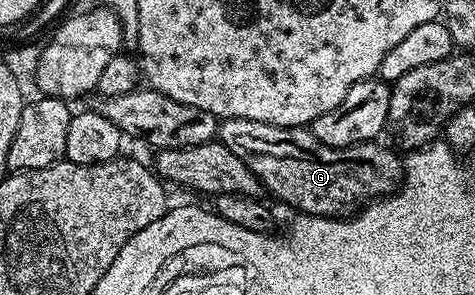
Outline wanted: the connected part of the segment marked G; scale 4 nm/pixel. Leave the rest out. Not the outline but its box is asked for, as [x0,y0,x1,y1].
[217,118,404,218]

